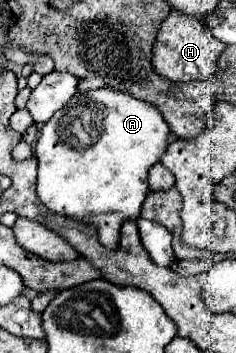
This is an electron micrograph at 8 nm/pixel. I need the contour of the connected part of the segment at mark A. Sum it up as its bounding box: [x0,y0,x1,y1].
[34,88,170,250]

